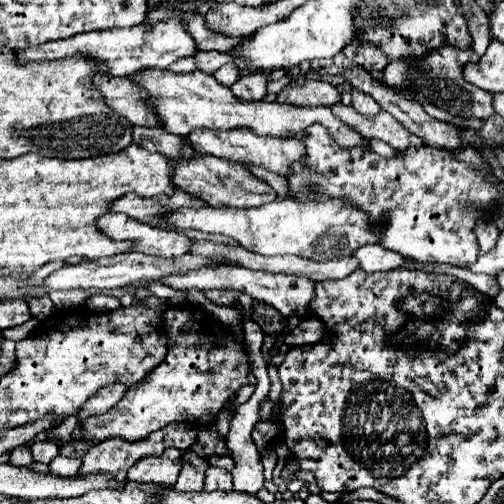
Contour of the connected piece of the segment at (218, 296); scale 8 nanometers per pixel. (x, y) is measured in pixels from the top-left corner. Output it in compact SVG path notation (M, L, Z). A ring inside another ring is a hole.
M208 290L210 300L218 302L218 304L226 304L226 306L232 306L236 296L238 296L238 292L232 292L232 290Z

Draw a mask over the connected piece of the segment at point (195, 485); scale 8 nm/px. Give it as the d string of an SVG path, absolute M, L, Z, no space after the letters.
M192 458L192 466L184 466L184 470L180 472L176 488L182 492L204 490L204 472L206 472L206 466L200 466L200 462Z

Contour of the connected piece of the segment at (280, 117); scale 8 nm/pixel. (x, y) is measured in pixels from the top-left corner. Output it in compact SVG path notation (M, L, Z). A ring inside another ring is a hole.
M146 70L142 74L134 74L134 80L140 82L152 94L152 106L156 106L156 114L164 120L164 130L186 136L196 128L212 128L212 130L232 130L232 128L248 128L258 136L278 136L288 138L306 130L312 124L322 124L328 134L332 136L334 144L340 148L370 148L368 138L360 136L348 124L344 124L338 116L332 114L328 106L292 106L292 104L278 104L278 102L242 102L238 100L228 86L216 82L212 74L206 72L192 72L192 74L172 74L166 70Z

